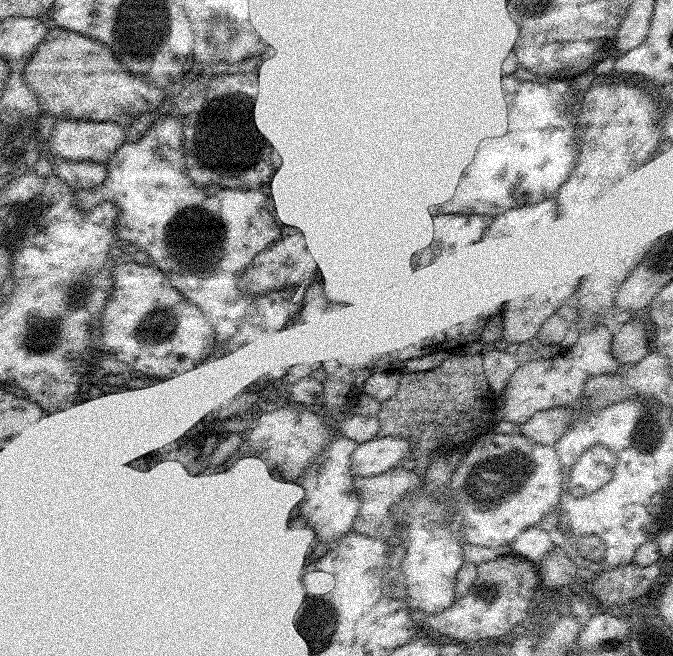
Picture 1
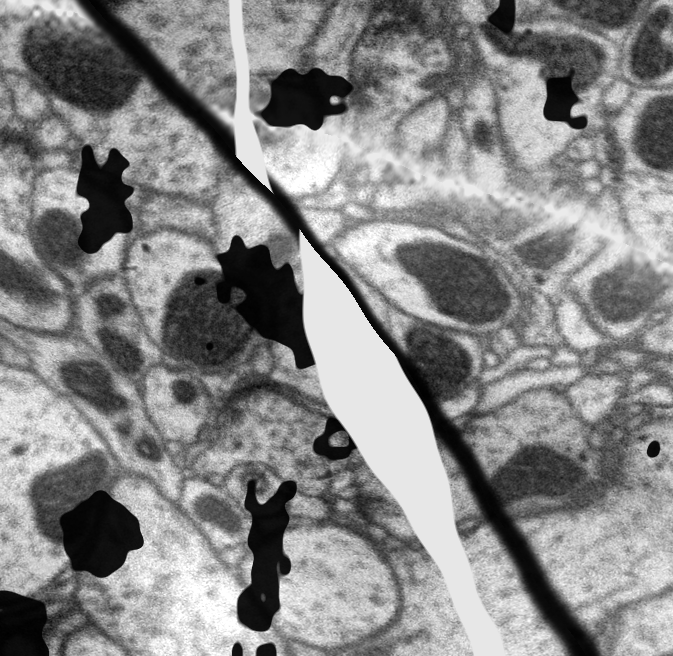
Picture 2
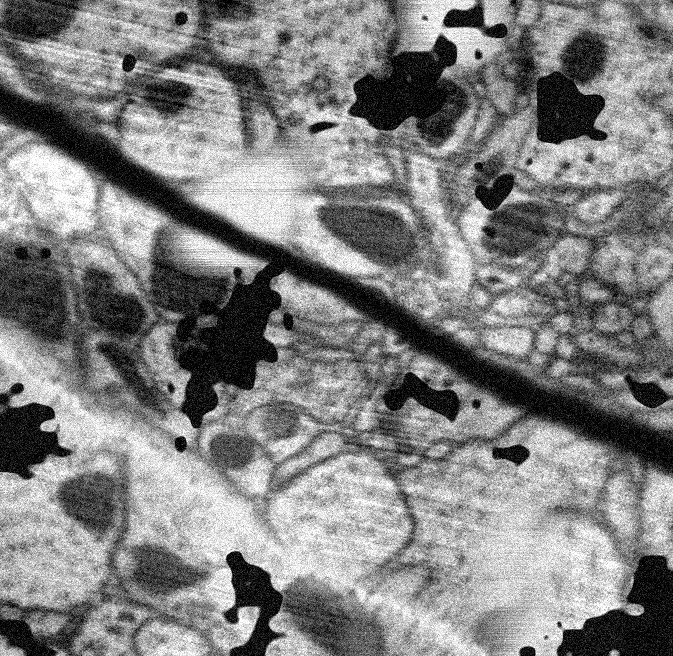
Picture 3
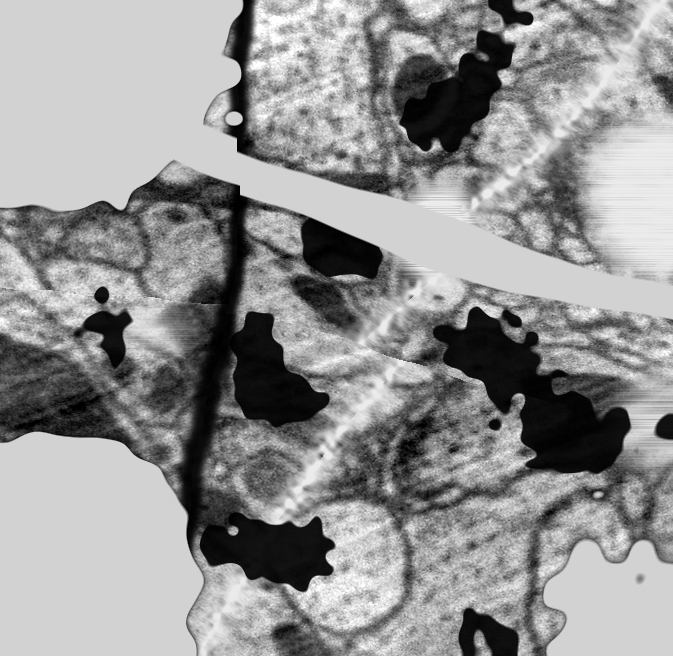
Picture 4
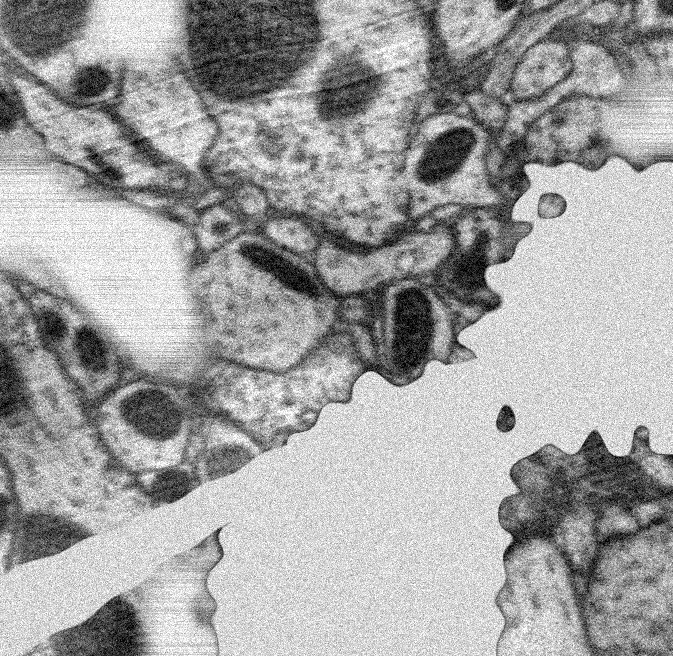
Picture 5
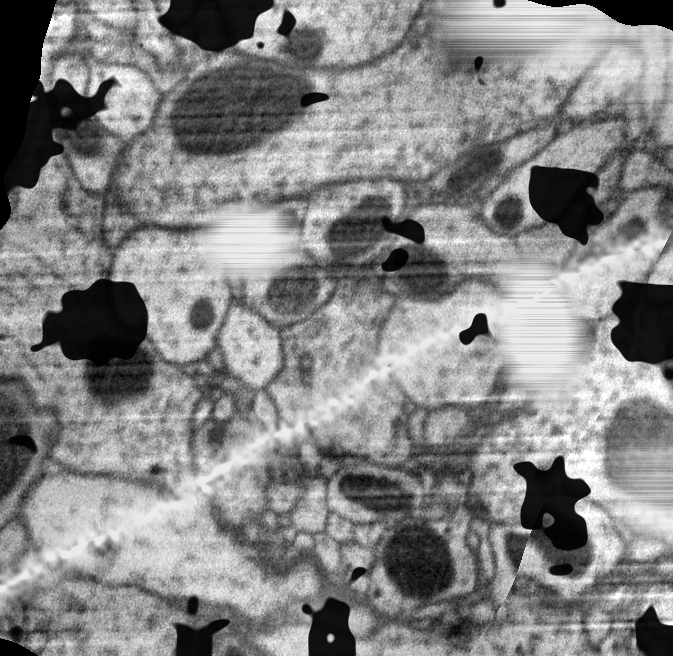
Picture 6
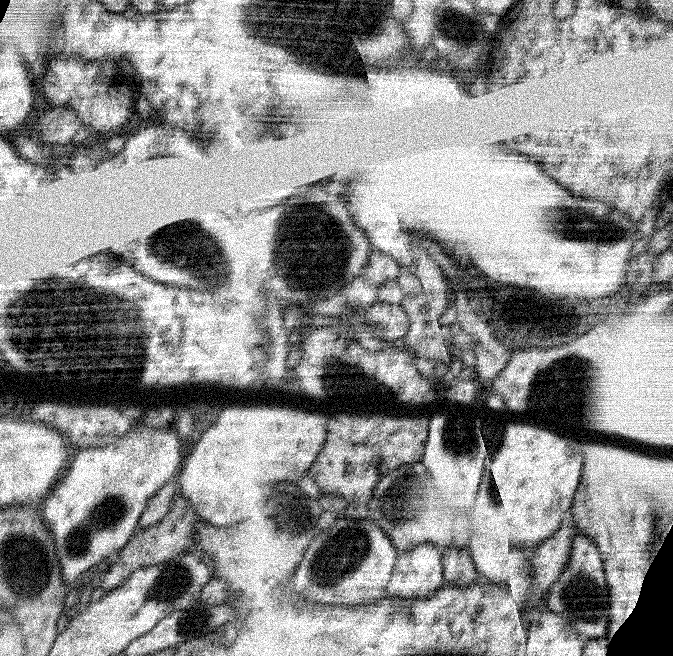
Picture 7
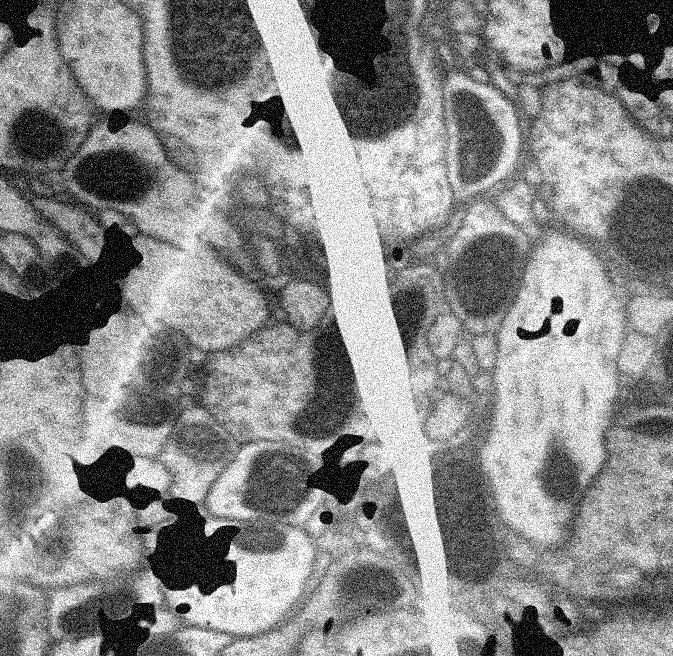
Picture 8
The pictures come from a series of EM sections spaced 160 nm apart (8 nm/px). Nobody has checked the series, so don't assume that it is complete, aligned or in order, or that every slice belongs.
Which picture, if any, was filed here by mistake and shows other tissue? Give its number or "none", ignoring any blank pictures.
1

